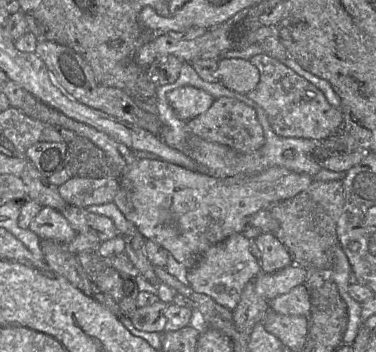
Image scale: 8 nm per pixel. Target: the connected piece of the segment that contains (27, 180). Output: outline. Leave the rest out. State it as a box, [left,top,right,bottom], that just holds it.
[20,162,68,211]

